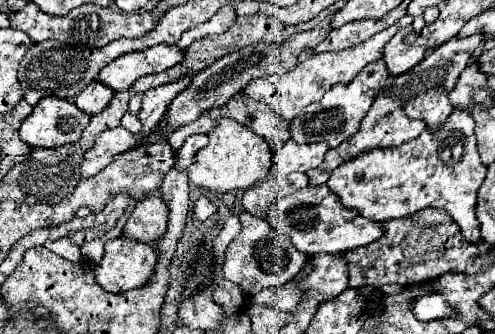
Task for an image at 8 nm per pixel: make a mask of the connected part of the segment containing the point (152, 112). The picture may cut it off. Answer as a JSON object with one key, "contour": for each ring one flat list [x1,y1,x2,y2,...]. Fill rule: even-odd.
{"contour":[[185,76,177,82,151,88,143,94,143,108,139,112,139,120,143,122,143,130,139,130,139,134,135,134,137,144,141,144,147,134,153,134,159,128,159,124,167,112,167,106,181,90,185,90,189,86,189,82,191,82,191,76]]}

